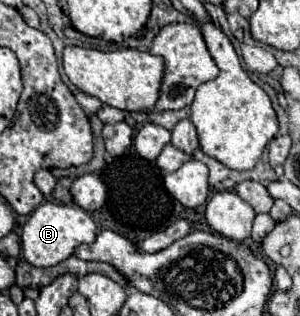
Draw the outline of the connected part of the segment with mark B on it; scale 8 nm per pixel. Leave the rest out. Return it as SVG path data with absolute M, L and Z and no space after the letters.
M45 202L41 204L23 226L21 234L21 246L23 246L23 258L37 268L49 268L57 266L59 262L67 260L75 254L75 248L81 244L91 244L97 238L97 228L89 212L85 212L79 206L65 206L59 202Z

